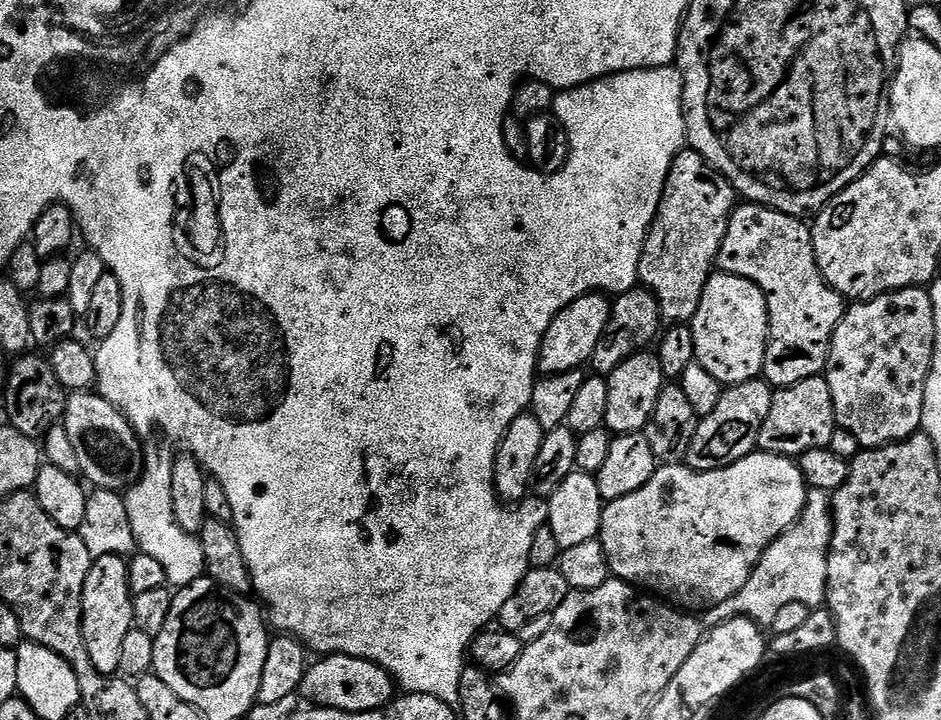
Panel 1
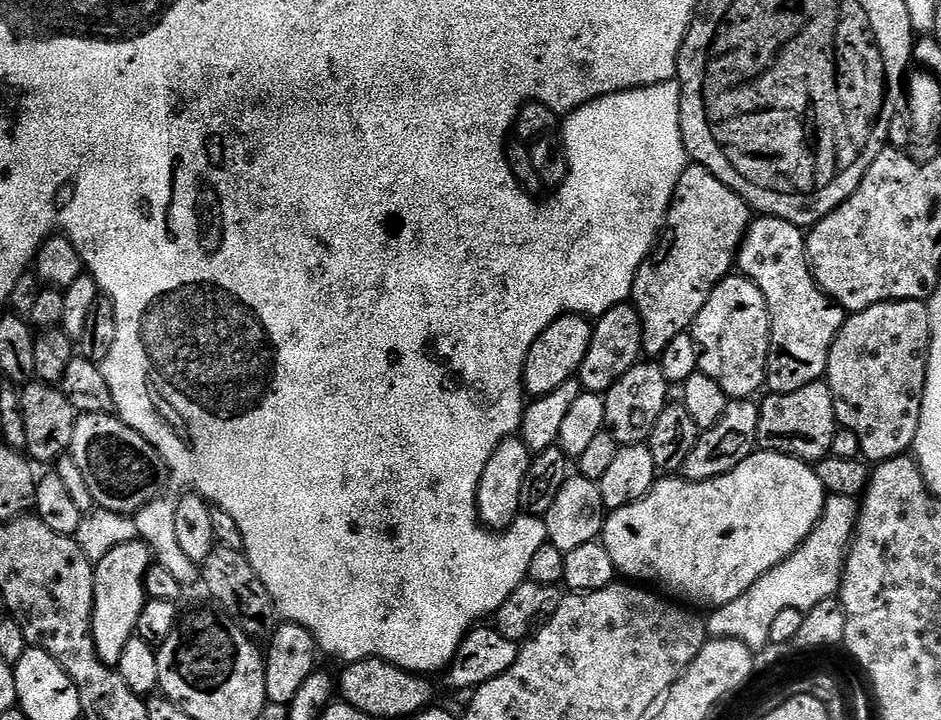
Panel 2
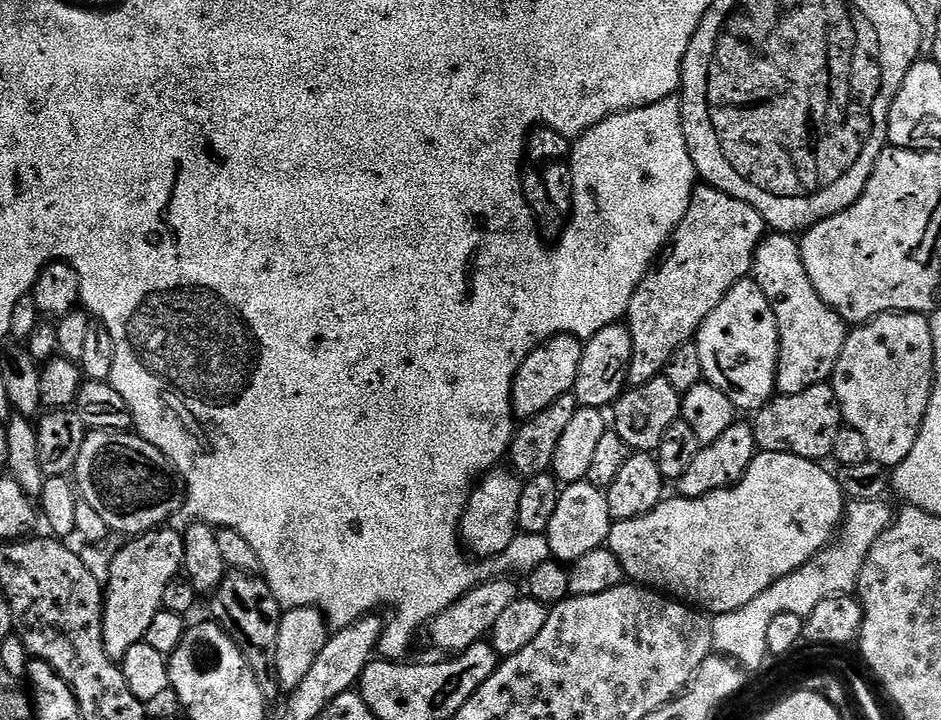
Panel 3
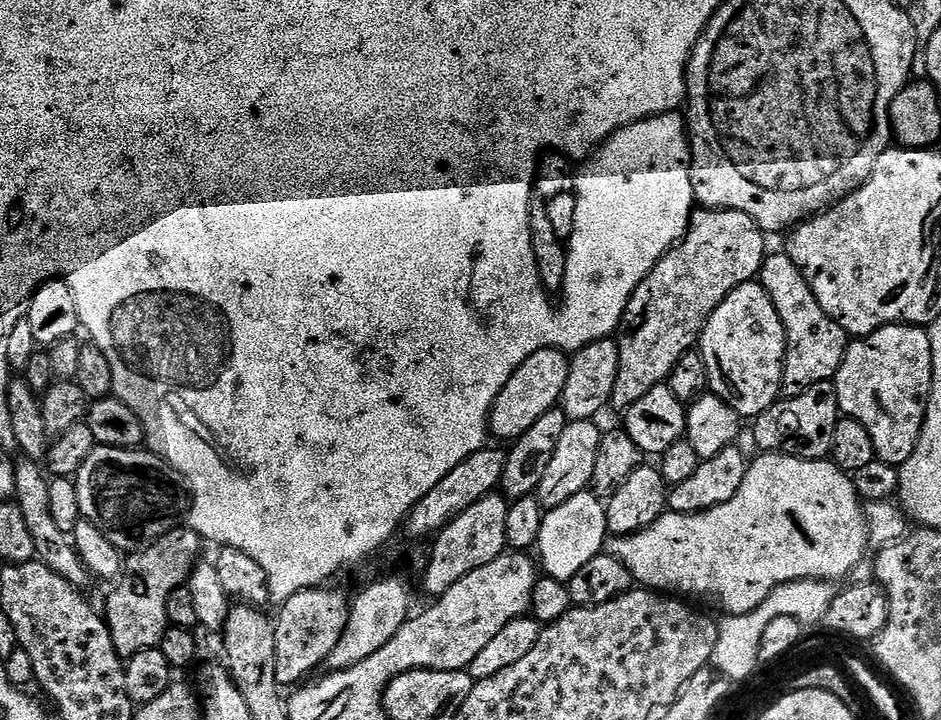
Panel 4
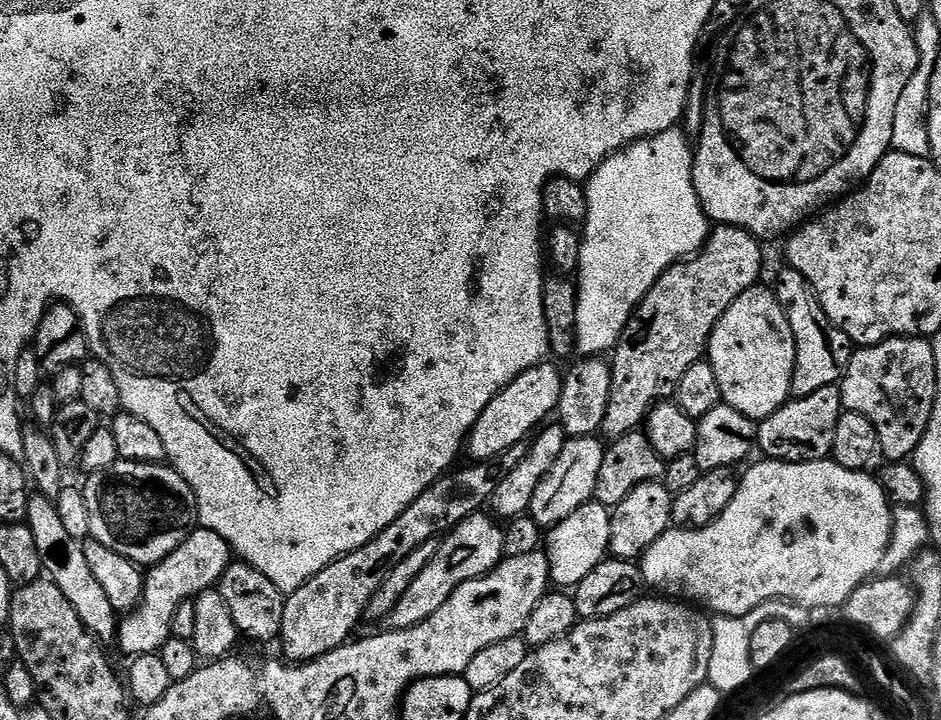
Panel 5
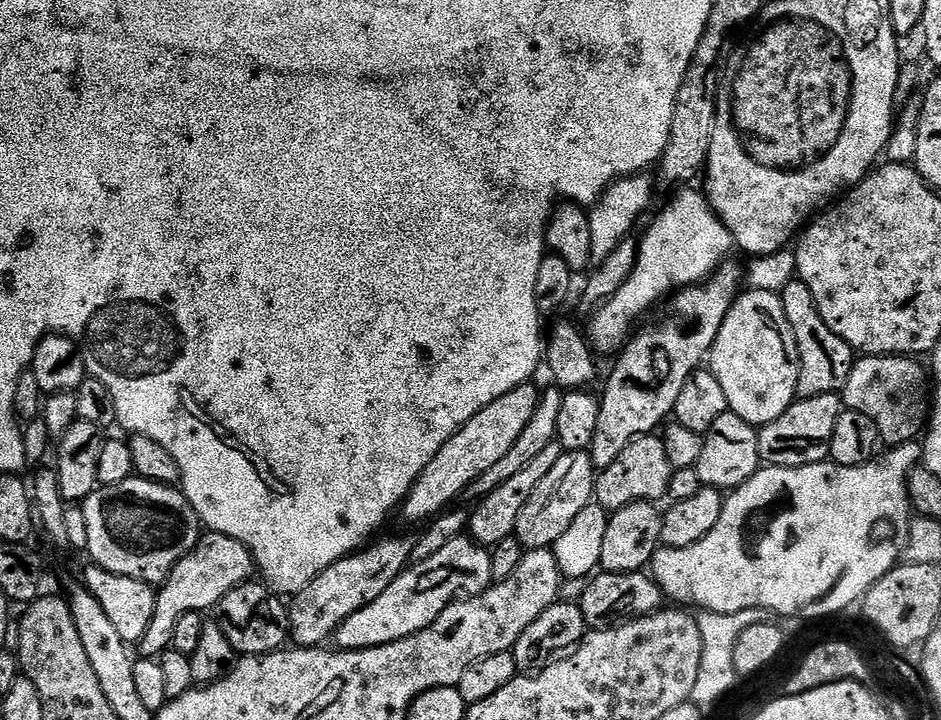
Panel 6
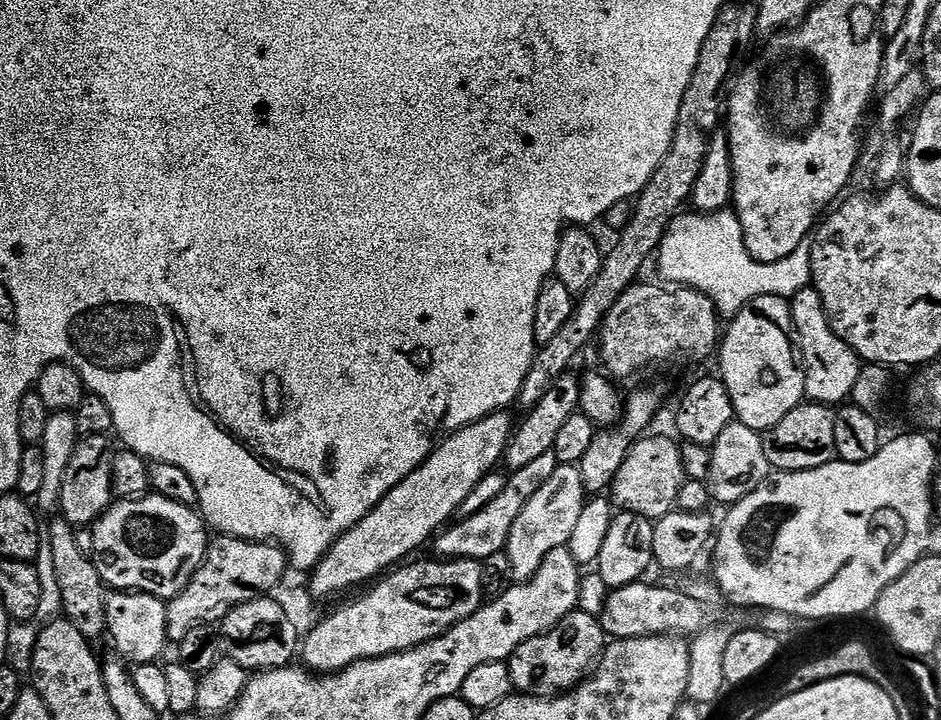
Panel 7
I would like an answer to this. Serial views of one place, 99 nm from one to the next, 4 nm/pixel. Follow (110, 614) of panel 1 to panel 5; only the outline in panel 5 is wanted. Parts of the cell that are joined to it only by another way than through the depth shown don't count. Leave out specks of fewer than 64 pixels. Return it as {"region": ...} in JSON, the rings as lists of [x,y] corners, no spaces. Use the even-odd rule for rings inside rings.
{"region":[[[203,526],[193,528],[174,554],[147,569],[139,604],[119,621],[118,645],[121,650],[128,658],[159,653],[160,647],[173,636],[174,610],[178,610],[182,602],[195,600],[201,592],[215,589],[233,560],[232,547],[224,541],[222,534],[214,534],[214,530]]]}

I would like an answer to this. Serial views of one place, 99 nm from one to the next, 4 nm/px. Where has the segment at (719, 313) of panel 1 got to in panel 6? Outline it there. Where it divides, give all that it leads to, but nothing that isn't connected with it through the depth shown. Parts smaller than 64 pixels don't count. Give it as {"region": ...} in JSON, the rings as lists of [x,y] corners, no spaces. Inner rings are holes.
{"region":[[[753,287],[751,291],[741,291],[732,301],[732,309],[726,314],[710,353],[710,371],[714,378],[718,378],[722,391],[726,393],[728,411],[738,414],[738,418],[742,418],[747,424],[763,426],[774,422],[774,418],[782,415],[797,399],[800,359],[796,353],[796,339],[790,322],[786,322],[786,310],[779,295],[758,287]]]}

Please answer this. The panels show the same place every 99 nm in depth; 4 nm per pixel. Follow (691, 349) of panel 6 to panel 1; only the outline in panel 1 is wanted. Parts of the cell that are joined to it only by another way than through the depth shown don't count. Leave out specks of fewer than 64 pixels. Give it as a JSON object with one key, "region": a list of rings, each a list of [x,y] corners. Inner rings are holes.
{"region":[[[685,150],[676,155],[666,178],[656,217],[644,243],[642,258],[638,262],[639,283],[655,298],[657,306],[660,307],[661,321],[669,325],[688,324],[694,318],[698,302],[702,302],[702,290],[708,277],[713,275],[722,238],[726,238],[728,219],[732,217],[732,209],[737,203],[738,194],[733,190],[732,183],[717,168],[710,166],[706,158],[702,158],[702,154]]]}

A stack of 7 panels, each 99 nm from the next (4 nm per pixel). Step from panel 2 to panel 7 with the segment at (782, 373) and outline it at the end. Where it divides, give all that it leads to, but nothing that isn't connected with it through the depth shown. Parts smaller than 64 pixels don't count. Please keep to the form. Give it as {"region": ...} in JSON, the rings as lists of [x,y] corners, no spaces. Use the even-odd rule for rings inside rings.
{"region":[[[814,287],[798,290],[790,298],[792,305],[792,321],[794,336],[798,341],[798,355],[804,370],[804,395],[813,404],[840,406],[851,397],[854,382],[858,382],[858,374],[862,361],[830,326],[830,318],[826,314],[826,306],[822,306],[822,298]]]}

